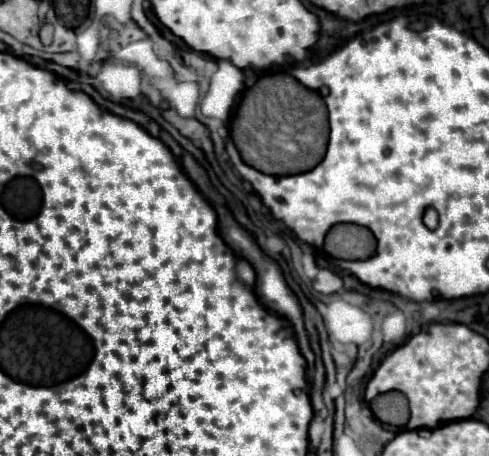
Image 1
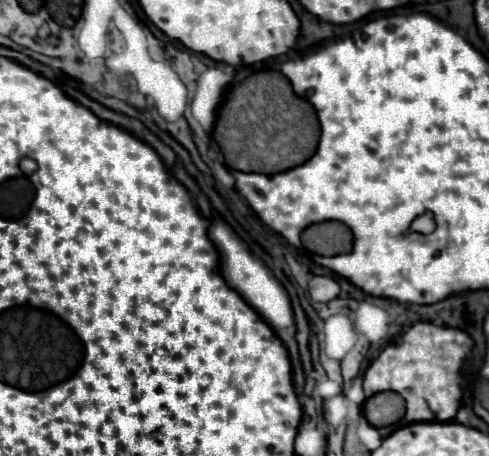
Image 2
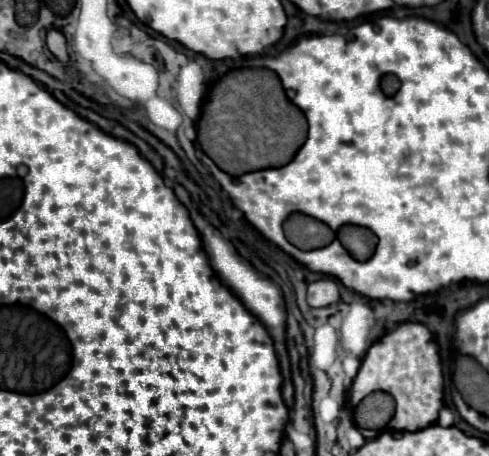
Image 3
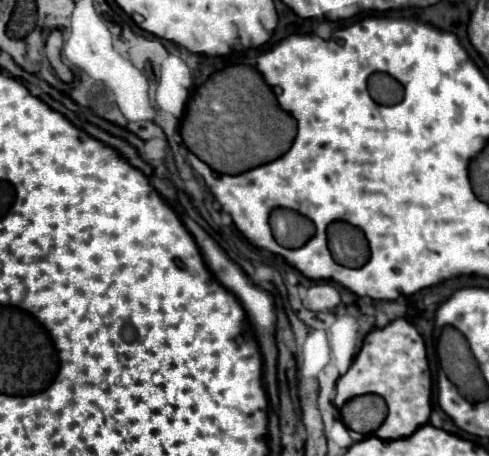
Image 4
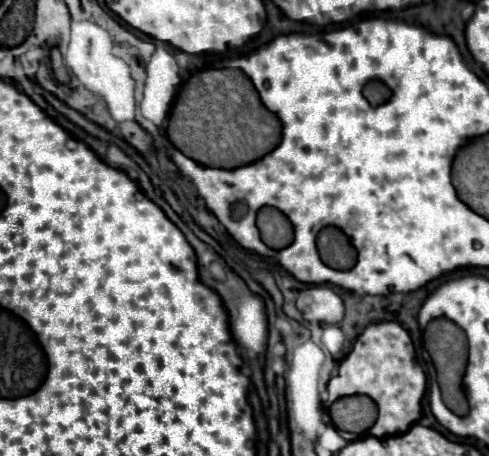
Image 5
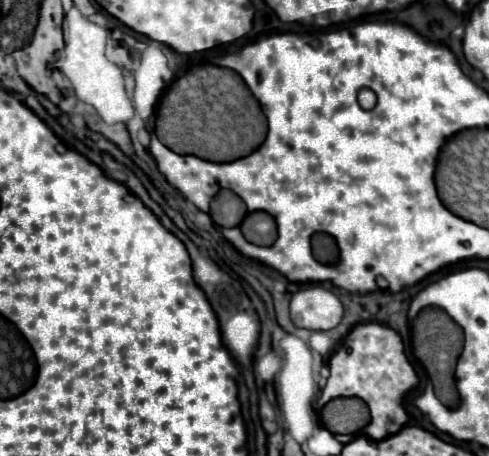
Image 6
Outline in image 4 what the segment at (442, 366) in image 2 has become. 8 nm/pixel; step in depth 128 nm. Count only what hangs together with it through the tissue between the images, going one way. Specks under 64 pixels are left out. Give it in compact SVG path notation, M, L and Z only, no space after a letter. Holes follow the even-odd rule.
M404 318L394 320L386 328L374 328L366 336L364 346L360 354L354 358L352 368L336 384L334 404L342 408L348 400L362 394L378 394L388 404L388 418L384 420L384 426L376 430L376 436L382 440L396 440L410 436L428 422L432 412L430 406L432 376L426 358L424 338L408 320ZM426 376L428 376L428 386L426 386Z

